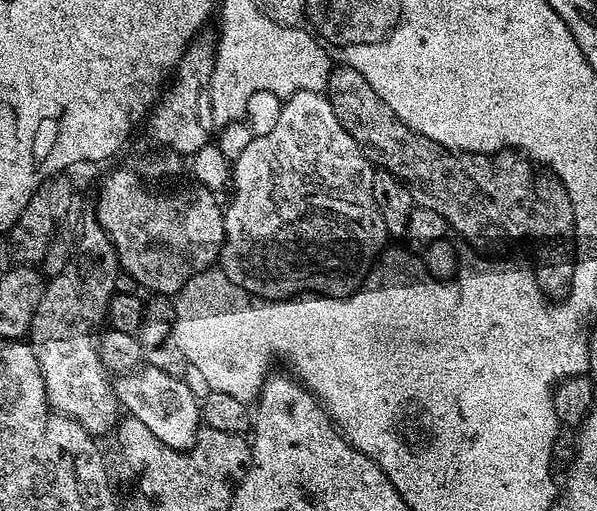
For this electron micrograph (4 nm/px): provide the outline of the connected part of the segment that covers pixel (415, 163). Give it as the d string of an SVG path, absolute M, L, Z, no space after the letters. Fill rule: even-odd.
M337 64L329 69L326 97L330 108L334 108L334 116L338 116L338 124L354 136L354 144L362 148L373 167L390 172L403 182L416 206L438 212L476 252L503 242L529 242L536 257L534 273L540 289L552 300L567 294L576 267L576 229L568 189L559 178L535 174L533 163L520 152L501 152L483 161L468 160L464 170L460 170L461 159L455 153L402 124L390 104L366 84L366 76L349 66Z

